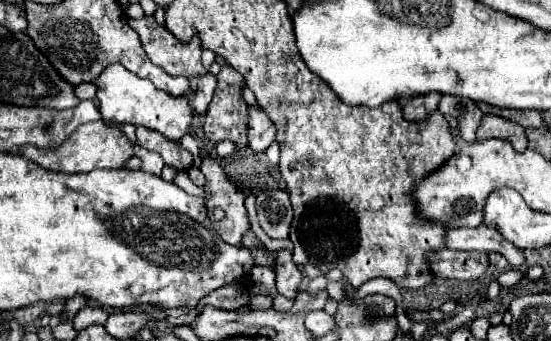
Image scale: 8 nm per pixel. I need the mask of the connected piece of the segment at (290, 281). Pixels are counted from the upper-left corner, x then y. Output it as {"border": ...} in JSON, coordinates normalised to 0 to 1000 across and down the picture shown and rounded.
{"border":[[[506,733],[503,739],[503,850],[506,862],[521,868],[521,874],[535,874],[539,868],[539,839],[550,821],[546,792],[535,780],[535,768],[528,762],[528,733]]]}

